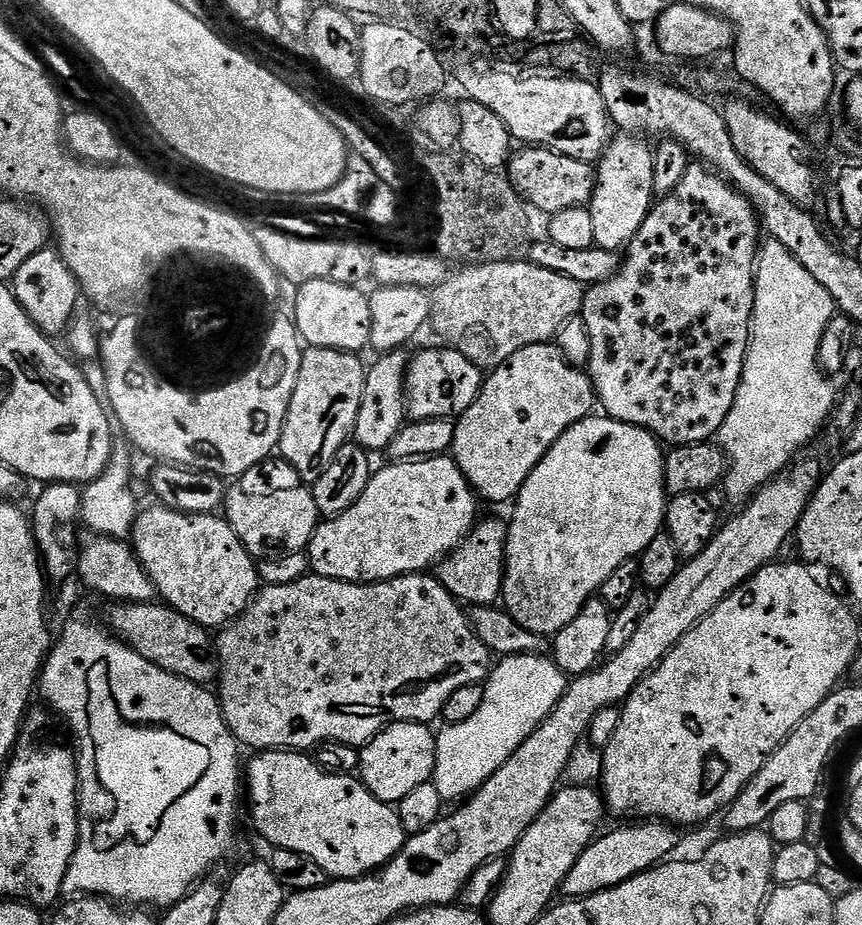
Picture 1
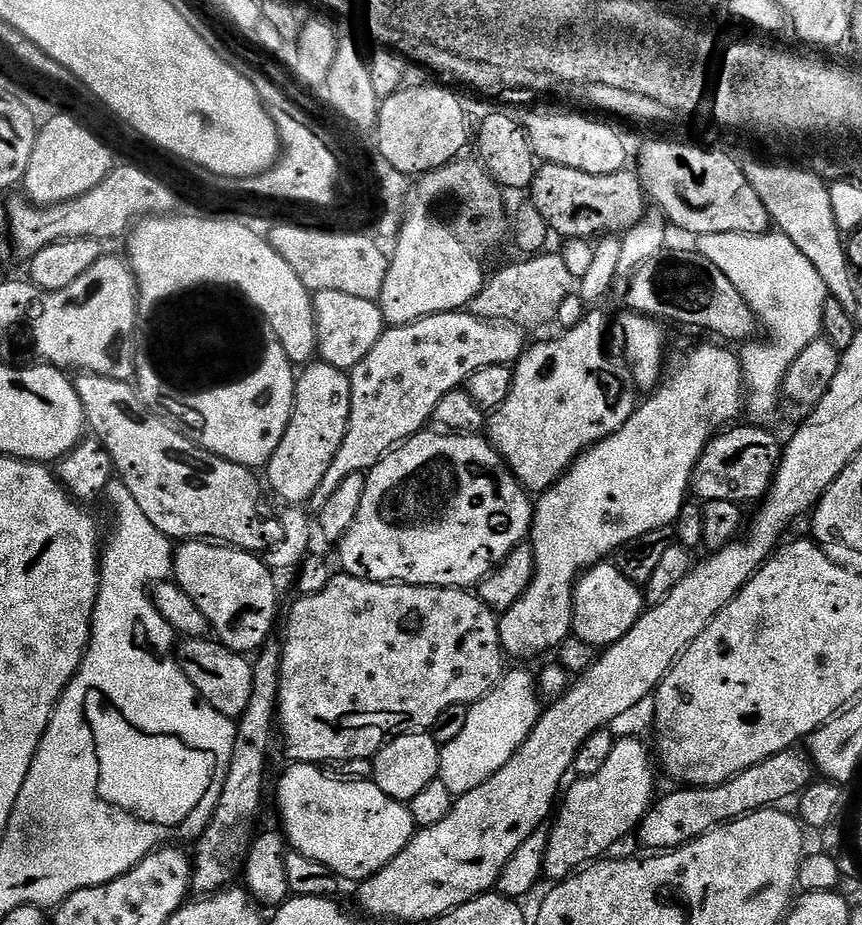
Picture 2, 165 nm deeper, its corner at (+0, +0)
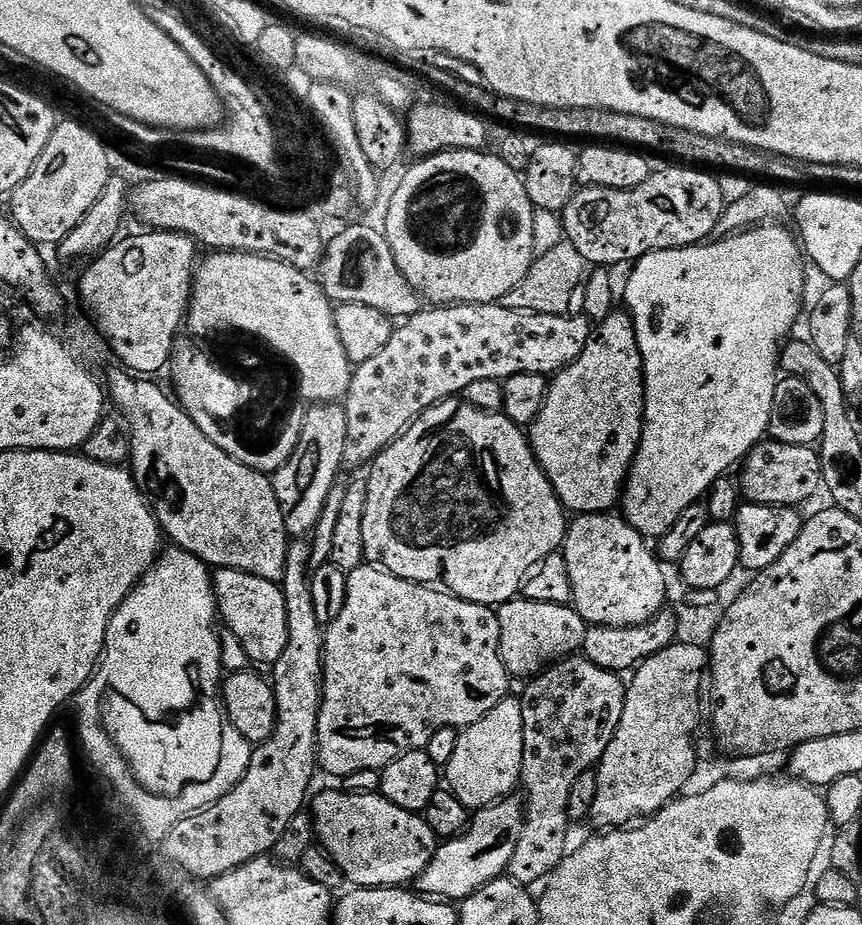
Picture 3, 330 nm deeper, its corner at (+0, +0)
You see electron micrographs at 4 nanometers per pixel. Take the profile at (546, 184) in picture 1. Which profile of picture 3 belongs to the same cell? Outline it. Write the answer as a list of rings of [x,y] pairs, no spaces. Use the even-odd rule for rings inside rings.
[[[672,166],[665,172],[653,171],[642,186],[630,190],[610,190],[609,188],[581,187],[570,198],[562,213],[564,234],[569,242],[582,254],[582,258],[592,266],[631,265],[646,254],[671,248],[687,248],[690,244],[703,244],[716,232],[718,222],[724,216],[726,199],[713,173],[696,166]]]

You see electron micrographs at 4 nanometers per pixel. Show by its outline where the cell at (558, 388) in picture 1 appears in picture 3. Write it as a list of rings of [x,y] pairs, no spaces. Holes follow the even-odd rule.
[[[613,310],[605,320],[599,321],[595,329],[594,338],[589,340],[586,350],[570,366],[566,366],[560,372],[551,377],[548,385],[548,397],[538,414],[538,418],[530,426],[530,443],[532,452],[536,455],[536,461],[542,466],[550,486],[555,490],[556,496],[560,499],[565,509],[572,514],[583,514],[585,512],[606,512],[611,513],[612,508],[621,503],[622,491],[626,483],[629,469],[632,468],[632,459],[636,456],[636,451],[642,438],[644,429],[644,363],[642,354],[638,350],[638,338],[634,330],[632,317],[624,310]]]

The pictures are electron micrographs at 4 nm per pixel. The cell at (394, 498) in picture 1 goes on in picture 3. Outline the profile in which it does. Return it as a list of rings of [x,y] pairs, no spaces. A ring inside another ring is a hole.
[[[463,398],[444,400],[441,404],[427,408],[394,443],[388,445],[372,461],[367,477],[366,514],[362,517],[362,546],[365,561],[383,568],[385,572],[392,572],[403,580],[414,580],[418,584],[429,586],[441,584],[453,596],[460,596],[463,600],[475,604],[499,606],[507,600],[517,599],[530,566],[537,560],[544,560],[546,554],[557,551],[564,543],[565,534],[568,533],[570,520],[566,515],[566,509],[550,486],[542,466],[536,461],[536,455],[532,452],[532,445],[525,429],[514,423],[503,412],[478,410]]]

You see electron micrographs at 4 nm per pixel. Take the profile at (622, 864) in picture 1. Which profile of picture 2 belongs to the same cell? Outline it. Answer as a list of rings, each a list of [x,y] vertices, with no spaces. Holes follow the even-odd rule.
[[[800,750],[779,752],[730,778],[715,788],[688,788],[676,790],[669,796],[661,795],[644,815],[638,829],[638,837],[653,853],[659,854],[674,848],[681,848],[691,840],[697,840],[719,824],[729,824],[751,812],[783,805],[783,800],[799,797],[800,793],[813,783],[814,769],[811,760]]]

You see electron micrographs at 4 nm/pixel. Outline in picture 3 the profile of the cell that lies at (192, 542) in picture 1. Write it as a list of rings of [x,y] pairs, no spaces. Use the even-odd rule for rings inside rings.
[[[217,568],[212,590],[216,593],[219,619],[241,639],[253,665],[271,666],[278,658],[282,658],[282,650],[286,650],[288,641],[288,627],[286,598],[279,583],[256,577],[240,569]]]

